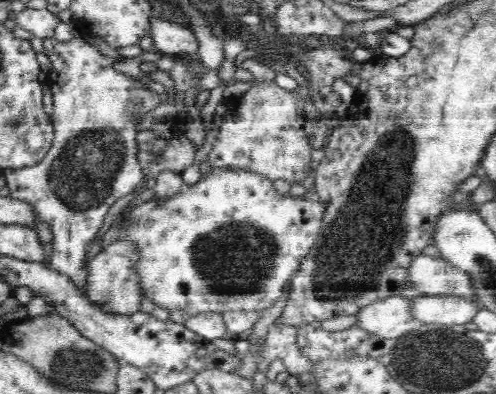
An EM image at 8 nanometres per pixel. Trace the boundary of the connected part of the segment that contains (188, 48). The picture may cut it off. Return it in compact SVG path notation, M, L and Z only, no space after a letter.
M153 20L151 37L157 52L173 57L178 54L192 54L199 51L199 40L193 31L164 21Z

